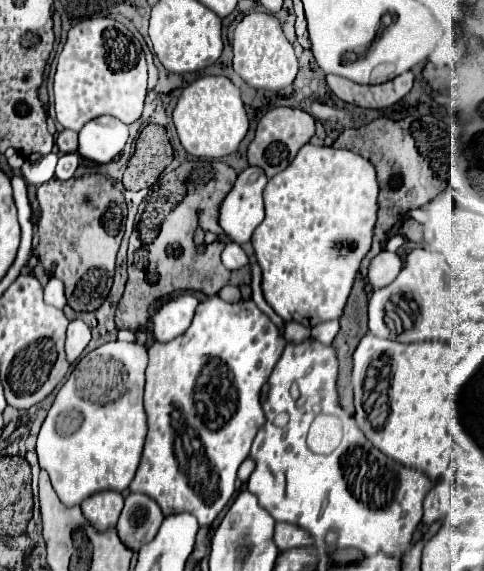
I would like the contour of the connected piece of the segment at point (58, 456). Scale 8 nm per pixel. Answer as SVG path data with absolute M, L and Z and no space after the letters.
M114 342L104 344L82 358L92 360L92 380L86 378L86 372L90 376L90 362L80 362L80 366L68 376L66 384L60 388L38 436L36 452L40 466L50 474L52 486L66 506L76 506L86 496L92 496L102 490L124 492L130 486L142 458L142 448L148 432L146 412L142 404L144 368L148 362L148 354L146 346L140 344L122 344L122 356L116 348L118 346Z

